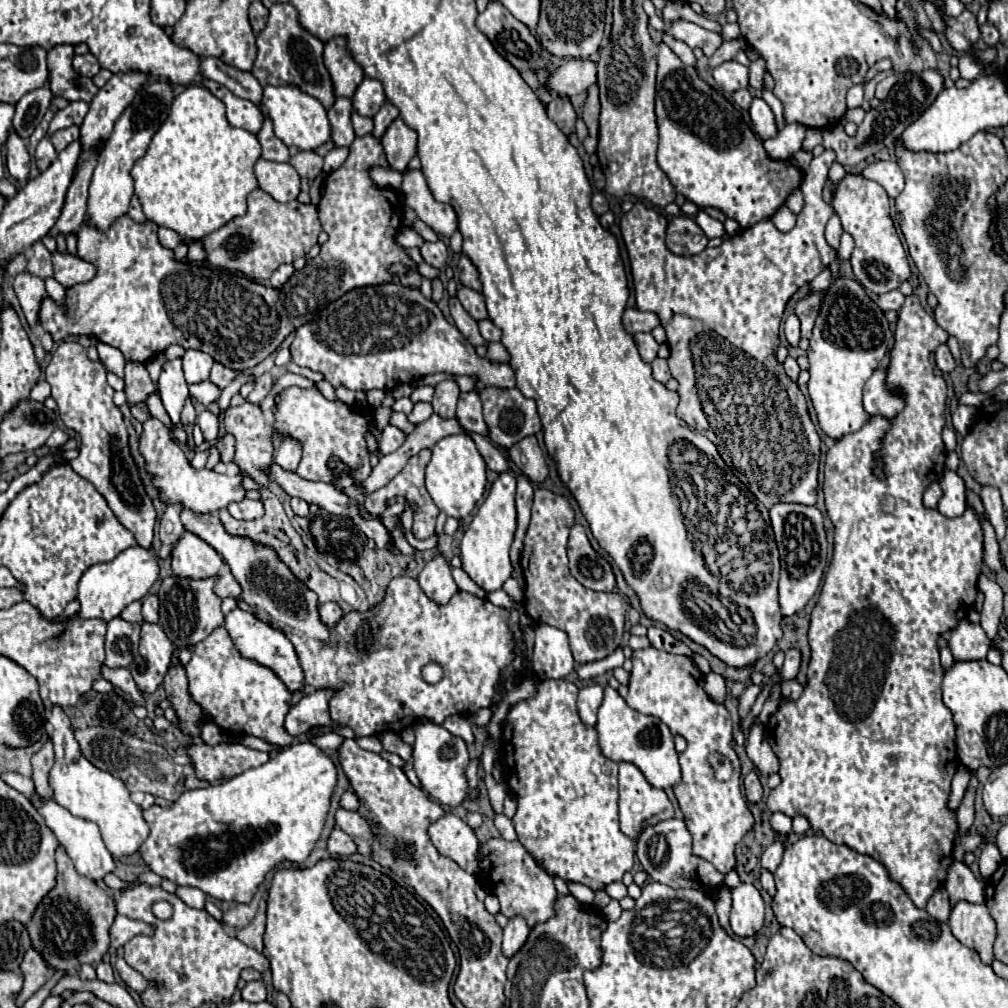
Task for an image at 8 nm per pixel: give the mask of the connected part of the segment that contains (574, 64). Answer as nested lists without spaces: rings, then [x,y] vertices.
[[[569,59],[567,63],[549,71],[549,77],[543,83],[543,87],[553,95],[571,97],[571,95],[587,91],[587,87],[595,81],[597,81],[597,71],[595,71],[593,61],[589,61],[589,59]]]

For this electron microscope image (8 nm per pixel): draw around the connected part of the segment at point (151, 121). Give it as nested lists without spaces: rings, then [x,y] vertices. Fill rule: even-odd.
[[[149,79],[145,81],[137,95],[135,101],[129,103],[129,107],[117,117],[115,127],[111,137],[107,139],[105,147],[99,153],[97,167],[93,171],[93,179],[89,185],[89,201],[87,201],[87,223],[93,227],[105,231],[119,215],[125,215],[129,209],[129,201],[133,197],[133,179],[131,179],[131,169],[141,159],[153,135],[159,131],[159,127],[165,123],[165,119],[171,113],[171,105],[175,101],[175,89],[173,83],[167,79]]]

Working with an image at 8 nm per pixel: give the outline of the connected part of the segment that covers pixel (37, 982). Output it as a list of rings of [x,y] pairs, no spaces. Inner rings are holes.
[[[29,949],[27,955],[23,957],[23,963],[21,963],[21,971],[25,975],[25,983],[23,983],[23,991],[19,993],[19,1007],[55,973],[55,967],[51,967],[43,955],[37,951],[37,949]]]

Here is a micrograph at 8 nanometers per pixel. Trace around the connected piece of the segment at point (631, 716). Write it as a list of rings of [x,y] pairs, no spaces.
[[[609,685],[605,687],[605,699],[597,711],[595,729],[599,733],[601,753],[607,759],[617,761],[617,763],[627,761],[627,763],[637,765],[641,769],[641,773],[645,775],[645,779],[653,787],[659,787],[659,789],[667,789],[667,787],[673,787],[675,783],[679,783],[681,769],[679,769],[679,759],[677,759],[677,751],[671,741],[669,727],[651,715],[643,715],[643,713],[627,707],[623,697]]]

